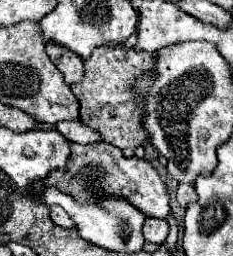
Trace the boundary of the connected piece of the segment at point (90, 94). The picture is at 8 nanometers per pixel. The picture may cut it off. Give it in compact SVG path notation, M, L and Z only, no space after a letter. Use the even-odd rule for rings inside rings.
M106 43L90 55L90 59L84 61L86 73L84 79L76 85L72 85L72 93L80 101L80 121L92 127L102 135L104 141L110 141L112 145L120 147L126 157L132 157L136 147L144 145L146 131L140 125L142 115L138 113L138 107L132 97L132 81L152 69L152 55L134 49L124 49L124 45L112 45Z

